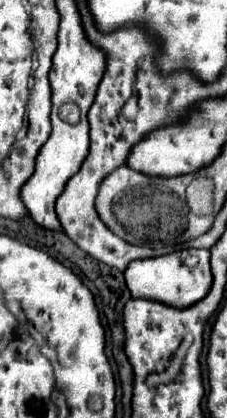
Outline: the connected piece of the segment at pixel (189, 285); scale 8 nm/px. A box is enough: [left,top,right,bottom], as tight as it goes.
[125,250,211,308]

